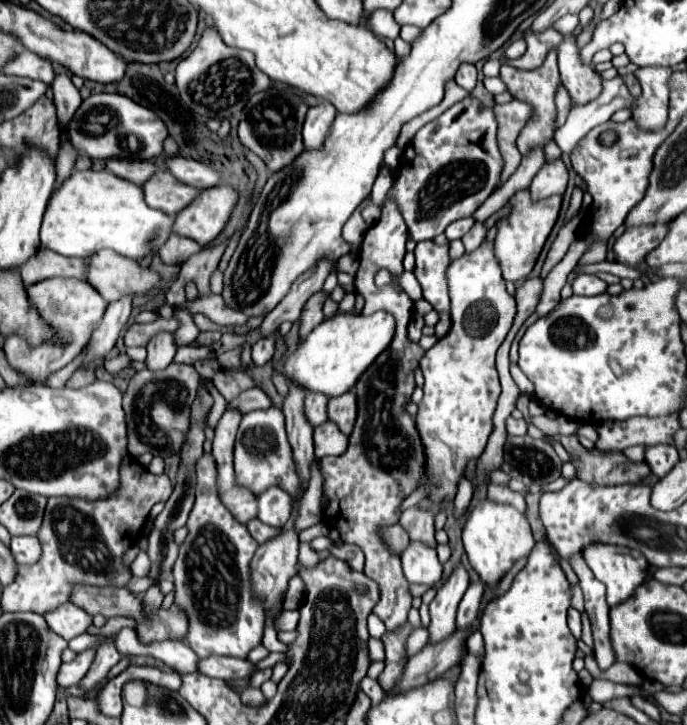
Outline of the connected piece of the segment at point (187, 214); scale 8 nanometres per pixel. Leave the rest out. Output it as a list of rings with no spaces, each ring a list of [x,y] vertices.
[[[225,183],[221,187],[201,191],[201,199],[175,217],[173,233],[195,239],[201,247],[207,247],[229,223],[237,199],[237,191]]]

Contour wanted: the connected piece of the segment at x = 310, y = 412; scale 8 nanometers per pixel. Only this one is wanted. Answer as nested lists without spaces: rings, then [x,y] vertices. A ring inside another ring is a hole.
[[[305,395],[305,417],[313,427],[319,427],[327,421],[327,401],[325,395]]]

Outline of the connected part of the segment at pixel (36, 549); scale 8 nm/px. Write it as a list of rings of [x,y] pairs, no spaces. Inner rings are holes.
[[[13,537],[11,551],[17,563],[35,563],[41,555],[41,543],[37,537]]]

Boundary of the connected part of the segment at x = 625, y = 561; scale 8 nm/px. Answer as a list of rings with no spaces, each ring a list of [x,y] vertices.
[[[595,543],[593,547],[585,547],[583,559],[587,567],[593,571],[595,579],[599,579],[607,587],[607,605],[617,607],[619,603],[631,599],[637,587],[645,581],[649,563],[645,557],[633,557],[637,551],[629,551],[627,547],[609,547]]]

